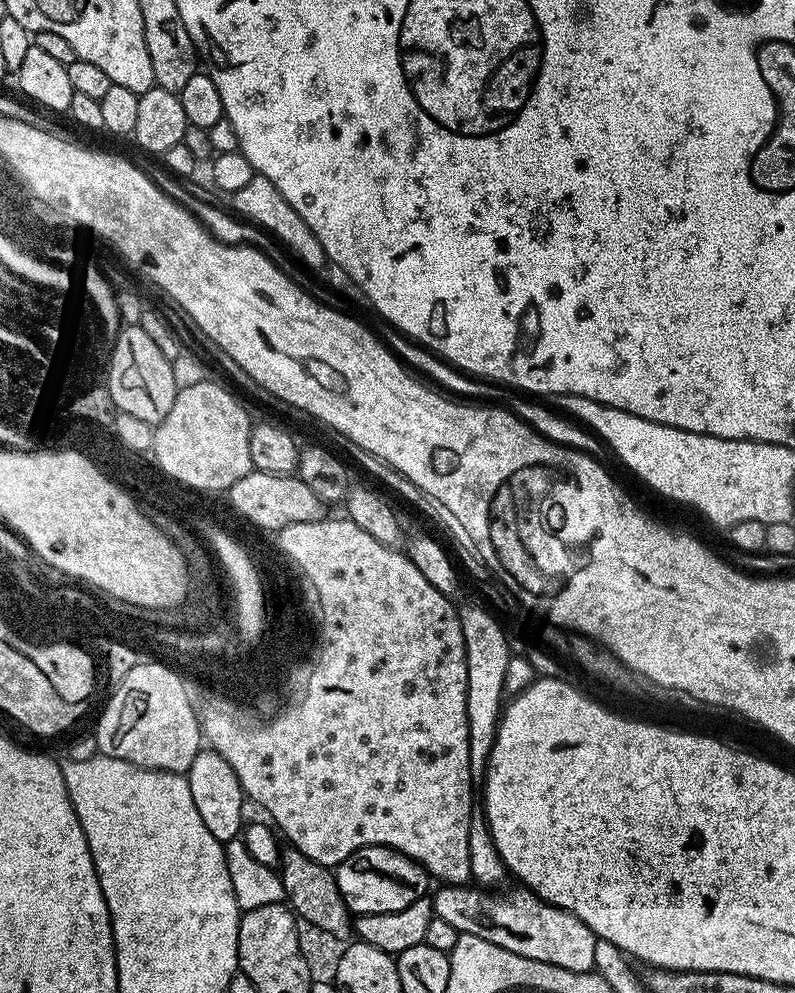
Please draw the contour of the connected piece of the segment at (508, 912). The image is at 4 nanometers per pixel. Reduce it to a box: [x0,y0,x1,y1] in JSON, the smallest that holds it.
[431,886,597,971]

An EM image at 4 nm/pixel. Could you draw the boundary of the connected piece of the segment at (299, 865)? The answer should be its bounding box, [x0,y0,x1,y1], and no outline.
[278,846,353,941]

